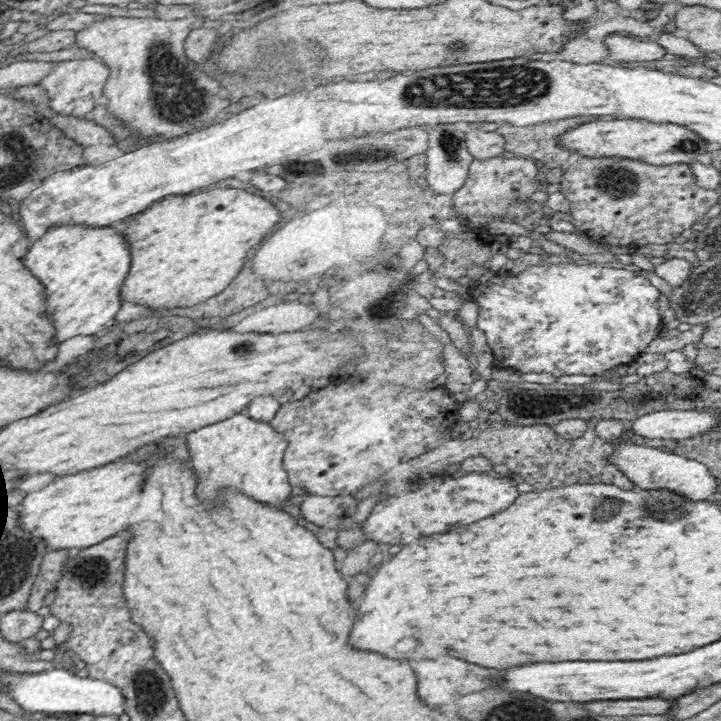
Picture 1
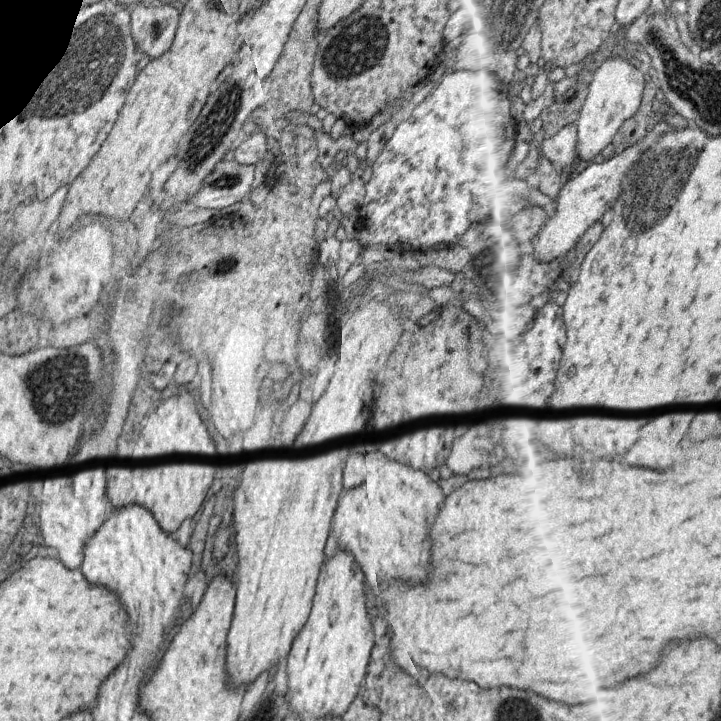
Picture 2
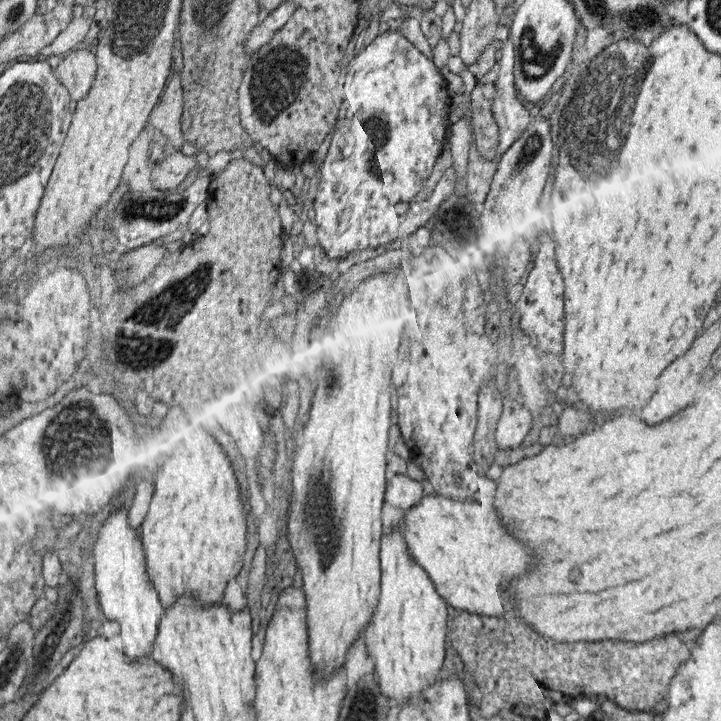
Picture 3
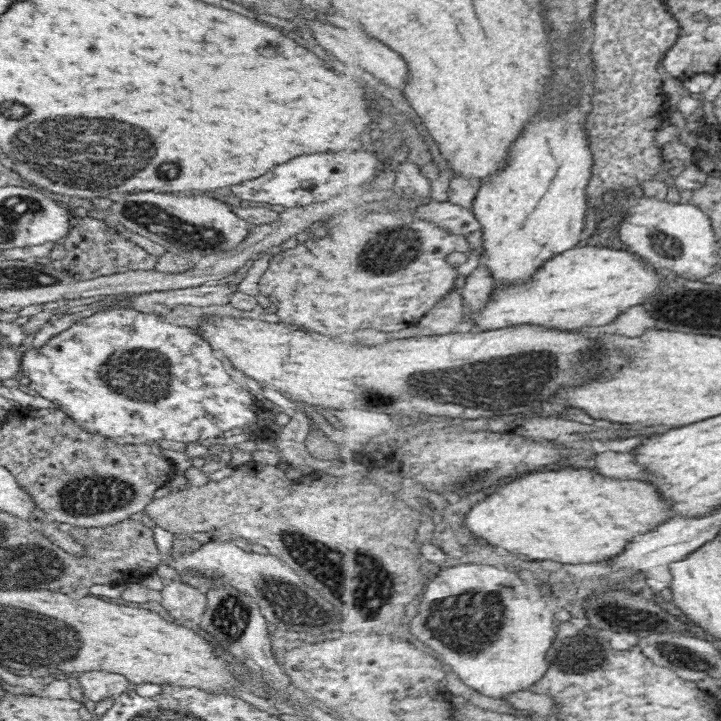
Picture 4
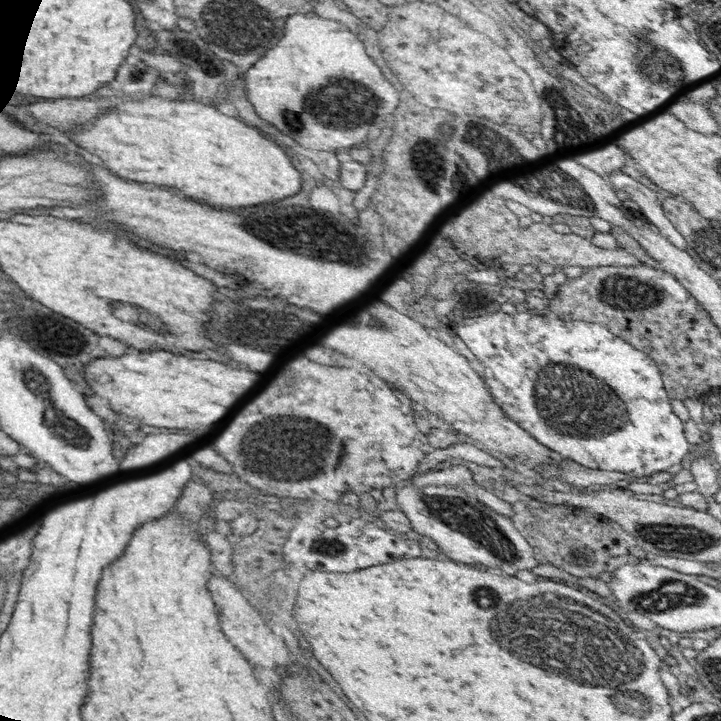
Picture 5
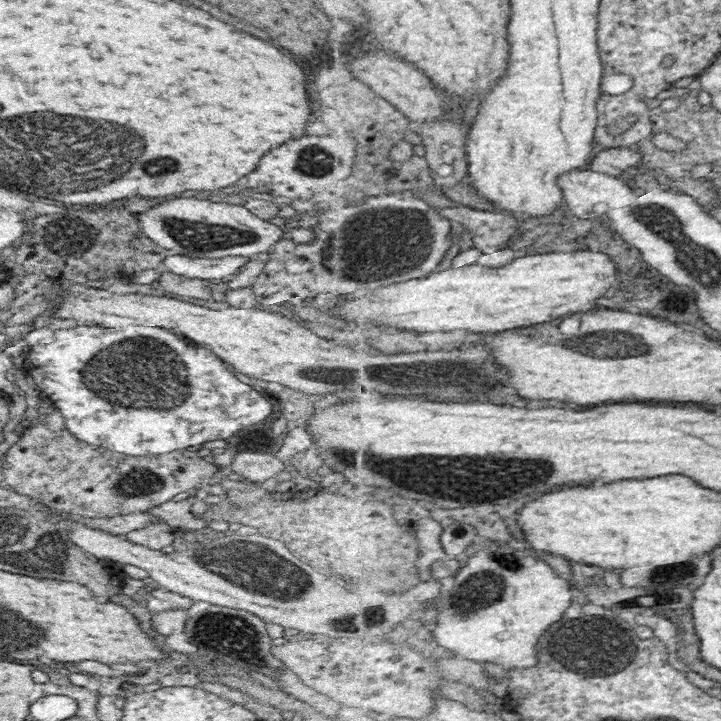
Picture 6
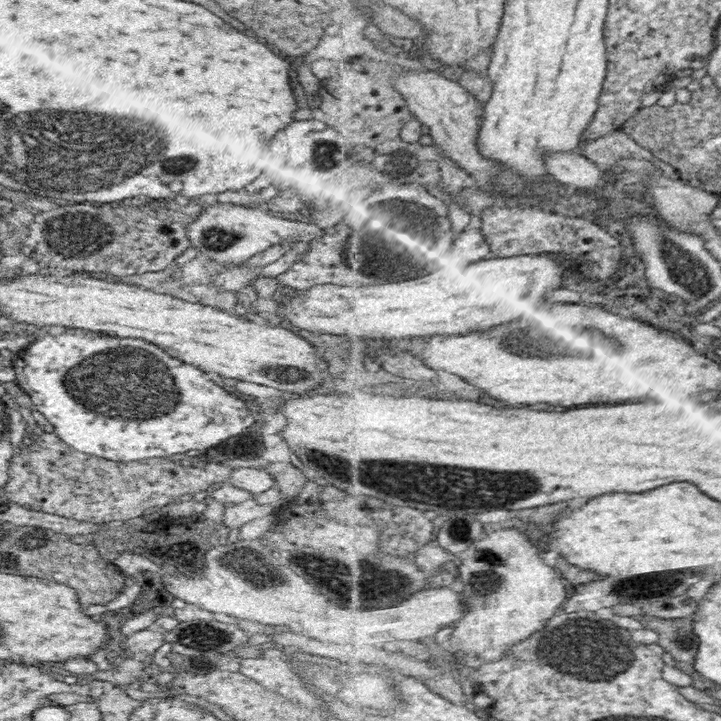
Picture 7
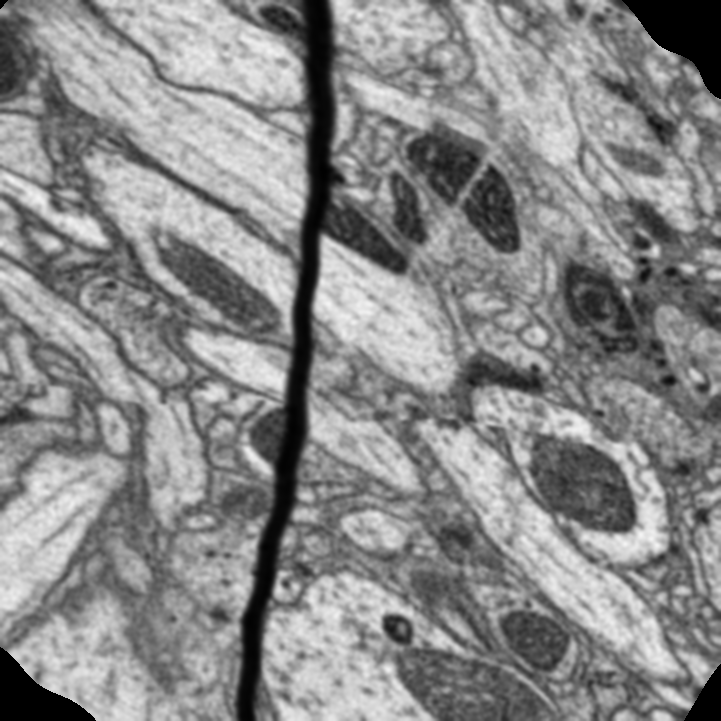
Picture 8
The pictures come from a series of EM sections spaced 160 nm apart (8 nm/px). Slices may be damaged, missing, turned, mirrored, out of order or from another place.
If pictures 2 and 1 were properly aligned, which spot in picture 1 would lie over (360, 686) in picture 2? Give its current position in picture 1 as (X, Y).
(100, 541)

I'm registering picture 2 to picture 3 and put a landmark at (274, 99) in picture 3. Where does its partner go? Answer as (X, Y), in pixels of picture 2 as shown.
(340, 70)

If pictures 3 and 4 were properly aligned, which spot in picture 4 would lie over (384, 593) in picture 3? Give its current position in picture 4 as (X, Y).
(577, 313)

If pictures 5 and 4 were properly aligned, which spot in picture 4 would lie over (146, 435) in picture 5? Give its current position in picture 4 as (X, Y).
(562, 242)

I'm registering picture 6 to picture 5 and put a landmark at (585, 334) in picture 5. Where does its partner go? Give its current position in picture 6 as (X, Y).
(154, 439)

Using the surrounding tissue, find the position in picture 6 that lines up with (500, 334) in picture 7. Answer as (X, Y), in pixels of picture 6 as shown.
(506, 328)

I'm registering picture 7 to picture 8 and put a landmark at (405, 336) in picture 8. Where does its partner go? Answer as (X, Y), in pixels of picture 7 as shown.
(319, 423)

